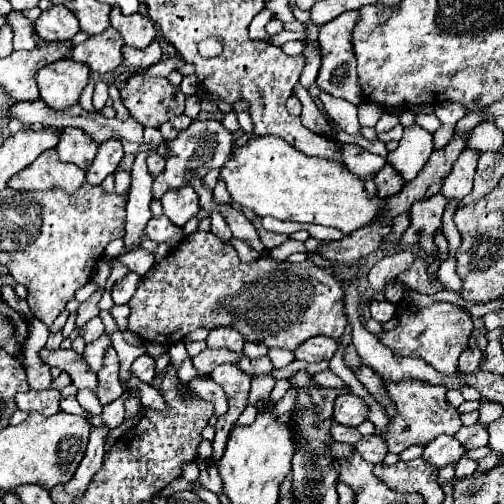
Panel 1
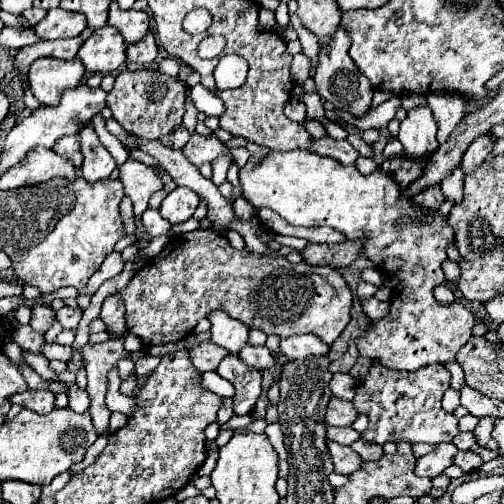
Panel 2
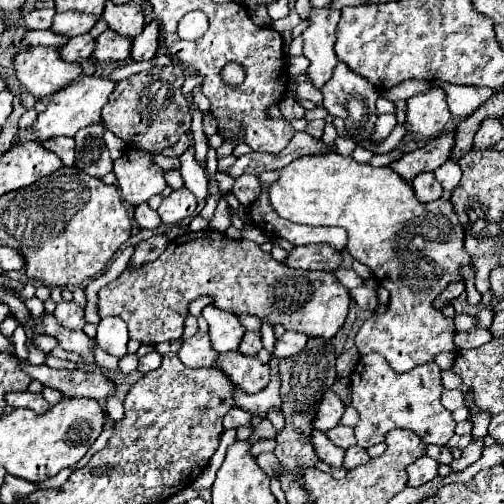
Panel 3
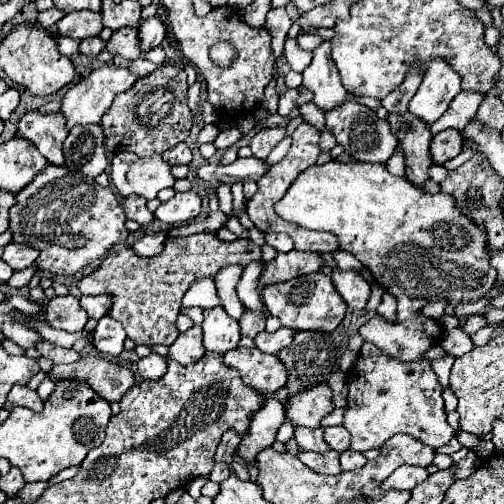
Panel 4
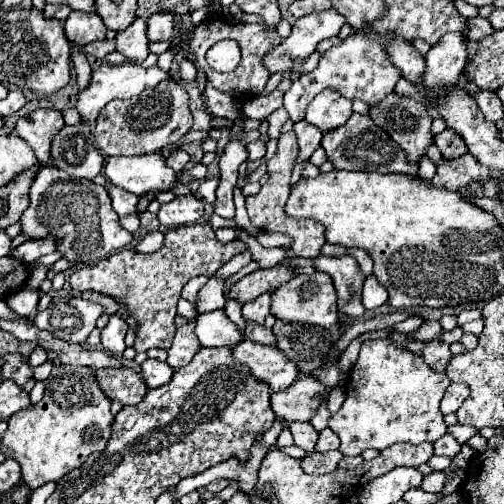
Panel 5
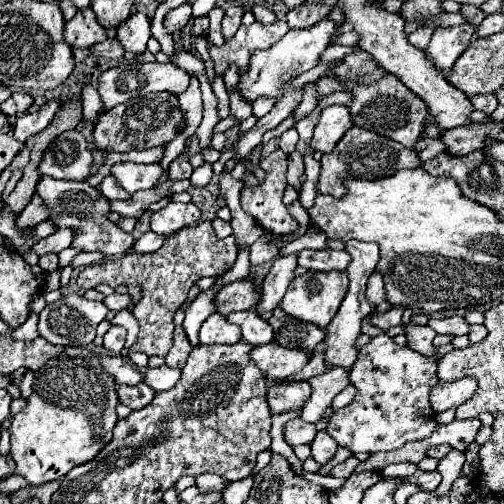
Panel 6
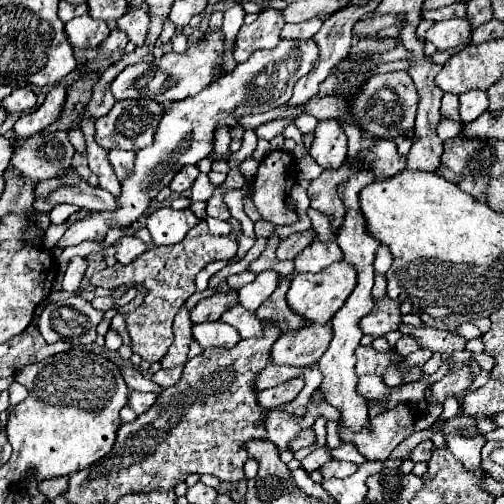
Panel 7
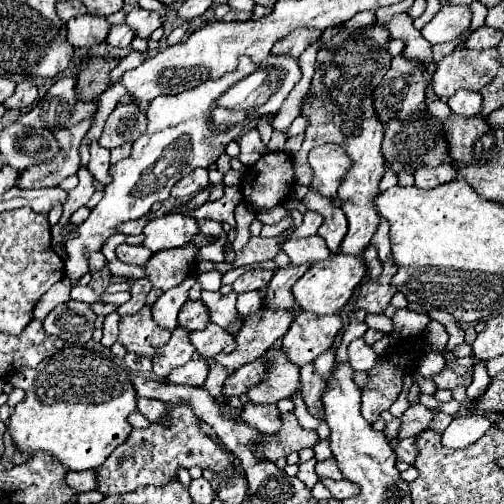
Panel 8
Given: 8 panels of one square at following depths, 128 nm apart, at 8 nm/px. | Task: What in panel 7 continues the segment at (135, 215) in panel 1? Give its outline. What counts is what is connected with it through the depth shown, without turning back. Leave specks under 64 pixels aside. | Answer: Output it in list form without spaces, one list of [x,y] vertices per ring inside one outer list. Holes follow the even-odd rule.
[[[110,150],[110,164],[118,176],[118,180],[124,180],[128,176],[128,170],[132,170],[132,160],[135,152],[126,150]]]

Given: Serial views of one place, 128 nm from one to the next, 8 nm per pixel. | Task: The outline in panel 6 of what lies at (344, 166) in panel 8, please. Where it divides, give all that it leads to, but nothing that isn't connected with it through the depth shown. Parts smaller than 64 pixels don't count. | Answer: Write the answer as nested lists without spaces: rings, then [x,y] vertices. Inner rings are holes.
[[[328,106],[324,108],[316,128],[310,146],[316,148],[322,154],[330,154],[340,138],[352,128],[352,120],[346,106]]]

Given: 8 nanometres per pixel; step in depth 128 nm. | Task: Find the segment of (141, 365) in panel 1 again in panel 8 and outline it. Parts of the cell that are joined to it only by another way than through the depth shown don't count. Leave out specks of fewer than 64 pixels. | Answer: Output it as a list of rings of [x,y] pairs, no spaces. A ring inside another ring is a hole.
[[[192,358],[188,364],[172,370],[172,374],[168,376],[168,382],[172,384],[196,384],[196,386],[202,386],[208,378],[208,372],[210,372],[210,366],[200,360],[200,358]]]

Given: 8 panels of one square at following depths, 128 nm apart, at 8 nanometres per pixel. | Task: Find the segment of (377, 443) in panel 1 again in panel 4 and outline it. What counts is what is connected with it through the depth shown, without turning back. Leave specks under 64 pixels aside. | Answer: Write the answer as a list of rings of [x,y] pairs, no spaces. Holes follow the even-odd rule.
[[[342,452],[340,456],[340,464],[342,464],[342,470],[354,470],[354,468],[360,468],[366,464],[366,458],[364,454],[358,454],[358,452]]]

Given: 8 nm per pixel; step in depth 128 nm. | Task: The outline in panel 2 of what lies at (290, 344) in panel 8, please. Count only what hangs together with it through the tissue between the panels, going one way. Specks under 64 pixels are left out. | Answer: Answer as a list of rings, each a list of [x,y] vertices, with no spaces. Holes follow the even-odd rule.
[[[228,354],[218,370],[216,370],[222,378],[226,378],[228,382],[234,384],[236,388],[236,396],[234,396],[234,410],[238,416],[242,414],[250,414],[258,396],[260,396],[260,384],[262,384],[262,372],[256,368],[246,366],[238,356]]]

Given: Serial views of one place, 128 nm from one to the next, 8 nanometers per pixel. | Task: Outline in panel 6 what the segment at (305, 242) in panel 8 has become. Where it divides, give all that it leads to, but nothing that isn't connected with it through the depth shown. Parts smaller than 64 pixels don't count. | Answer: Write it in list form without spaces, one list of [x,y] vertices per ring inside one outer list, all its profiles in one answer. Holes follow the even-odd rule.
[[[324,248],[324,250],[302,250],[298,254],[298,266],[306,268],[306,270],[346,270],[348,266],[348,252],[344,250],[330,250],[330,248]]]

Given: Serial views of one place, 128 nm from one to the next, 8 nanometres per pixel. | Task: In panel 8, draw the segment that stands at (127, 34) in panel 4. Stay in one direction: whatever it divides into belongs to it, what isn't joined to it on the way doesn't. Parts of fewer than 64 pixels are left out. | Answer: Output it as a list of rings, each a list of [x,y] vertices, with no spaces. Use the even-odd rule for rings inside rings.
[[[134,8],[132,12],[126,14],[126,24],[134,28],[136,36],[140,38],[150,38],[150,34],[162,26],[162,18],[158,12],[150,12],[144,8]]]

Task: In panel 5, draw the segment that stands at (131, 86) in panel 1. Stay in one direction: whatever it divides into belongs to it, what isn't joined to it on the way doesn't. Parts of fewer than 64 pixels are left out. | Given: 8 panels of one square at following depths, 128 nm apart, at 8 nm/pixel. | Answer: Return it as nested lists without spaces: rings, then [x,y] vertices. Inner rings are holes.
[[[166,80],[156,88],[148,88],[140,98],[108,102],[96,120],[94,138],[102,156],[140,156],[180,140],[190,128],[192,114],[188,108],[188,92],[174,80]]]

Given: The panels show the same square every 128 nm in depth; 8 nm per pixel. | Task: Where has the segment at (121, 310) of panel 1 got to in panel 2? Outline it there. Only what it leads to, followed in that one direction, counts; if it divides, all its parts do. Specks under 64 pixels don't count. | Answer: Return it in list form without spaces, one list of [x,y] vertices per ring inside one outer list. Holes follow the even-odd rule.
[[[125,335],[120,339],[106,340],[102,344],[90,344],[88,342],[80,350],[82,360],[86,364],[86,372],[88,372],[88,388],[86,390],[92,398],[90,414],[92,414],[92,422],[94,422],[98,434],[108,430],[110,410],[104,404],[104,396],[106,396],[106,388],[108,388],[106,376],[108,376],[108,370],[112,366],[116,366],[120,356],[128,354],[124,350],[124,338]]]

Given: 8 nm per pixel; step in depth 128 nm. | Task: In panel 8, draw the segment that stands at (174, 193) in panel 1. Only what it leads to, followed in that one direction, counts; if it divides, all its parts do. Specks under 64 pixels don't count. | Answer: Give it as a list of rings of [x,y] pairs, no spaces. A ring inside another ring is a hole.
[[[164,214],[150,218],[144,226],[144,242],[142,246],[150,248],[152,252],[180,248],[198,234],[198,224],[190,216],[182,214]]]

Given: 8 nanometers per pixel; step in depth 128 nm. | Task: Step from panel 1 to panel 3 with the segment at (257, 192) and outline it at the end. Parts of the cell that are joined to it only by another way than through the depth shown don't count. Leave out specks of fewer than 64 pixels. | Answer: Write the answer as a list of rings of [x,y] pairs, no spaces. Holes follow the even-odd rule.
[[[314,154],[296,158],[292,164],[280,170],[280,180],[270,186],[270,204],[274,210],[294,222],[306,226],[342,226],[348,232],[348,254],[362,264],[372,268],[374,278],[380,286],[390,292],[388,310],[368,318],[354,342],[360,354],[378,352],[382,354],[392,370],[408,372],[424,362],[432,362],[440,352],[454,352],[454,322],[442,312],[432,308],[434,298],[450,284],[462,280],[460,268],[472,264],[470,254],[464,250],[464,228],[452,210],[452,204],[444,198],[434,202],[420,202],[404,178],[396,176],[392,168],[374,168],[370,164],[358,164],[350,156]]]

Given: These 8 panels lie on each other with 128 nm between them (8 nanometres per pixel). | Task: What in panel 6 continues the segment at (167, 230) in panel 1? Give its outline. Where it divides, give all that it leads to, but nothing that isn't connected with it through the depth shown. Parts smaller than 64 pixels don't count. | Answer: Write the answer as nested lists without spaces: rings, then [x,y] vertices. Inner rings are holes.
[[[106,176],[100,184],[100,192],[108,198],[108,200],[128,200],[130,194],[124,192],[124,188],[120,188],[120,184],[114,180],[114,176]]]

